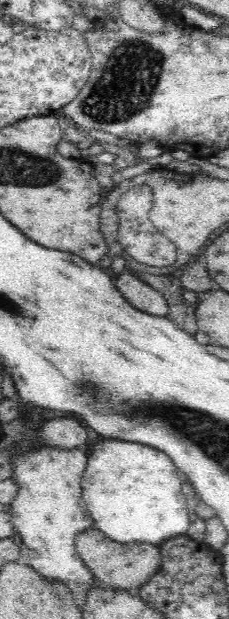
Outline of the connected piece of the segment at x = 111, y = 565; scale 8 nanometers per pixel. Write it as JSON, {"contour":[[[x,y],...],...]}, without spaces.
{"contour":[[[95,527],[79,533],[75,546],[80,558],[94,574],[96,583],[114,589],[137,590],[159,572],[162,564],[162,555],[158,547],[148,543],[120,544],[106,537],[106,534]]]}

